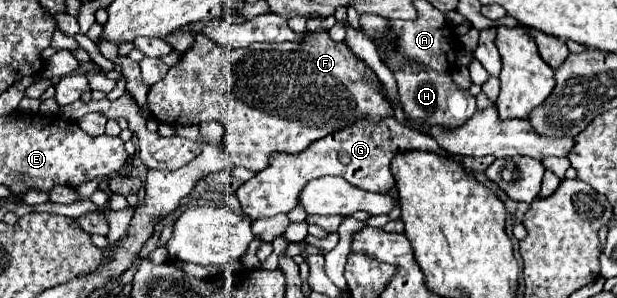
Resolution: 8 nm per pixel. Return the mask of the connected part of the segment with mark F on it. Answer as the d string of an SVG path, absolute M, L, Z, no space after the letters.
M306 32L304 34L304 44L290 44L290 42L282 42L282 44L268 44L268 50L262 50L262 58L256 58L256 52L260 50L232 50L232 52L226 52L220 44L204 38L204 36L196 36L194 40L194 46L190 50L186 50L182 54L182 60L172 66L168 70L168 74L150 86L150 92L148 92L148 110L150 114L154 116L154 120L158 120L160 124L170 124L170 126L198 126L202 122L220 122L224 126L224 146L226 146L226 152L230 156L230 162L232 166L244 166L252 172L260 172L264 168L270 166L270 156L276 152L276 150L284 150L284 152L290 152L290 154L298 154L300 150L304 150L306 146L310 146L312 142L340 130L340 128L346 128L346 126L352 126L356 120L360 118L368 118L372 122L384 118L384 116L392 116L392 106L386 102L386 98L378 92L378 78L376 74L362 62L358 60L350 48L342 42L342 44L336 44L330 40L330 36L326 32L320 32L320 34L310 34Z

